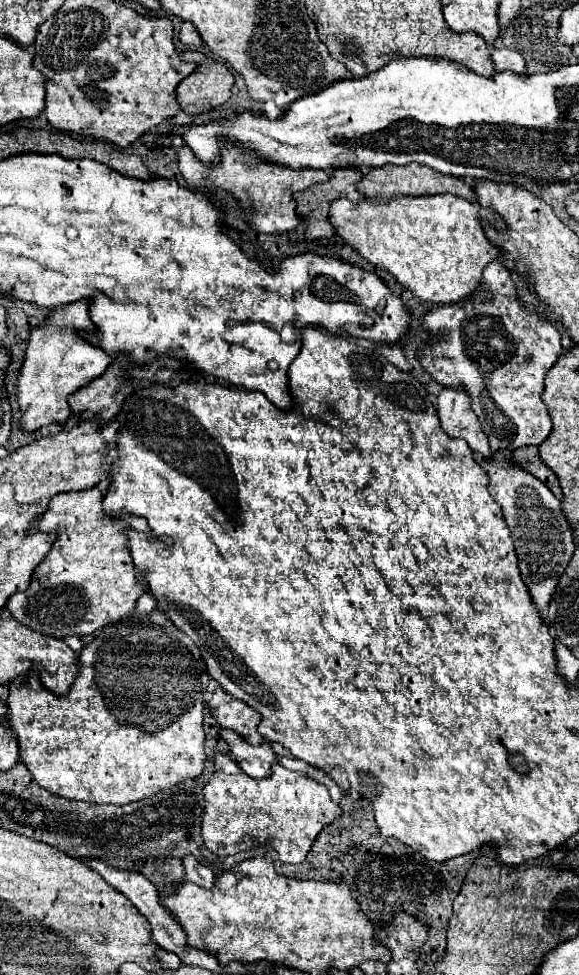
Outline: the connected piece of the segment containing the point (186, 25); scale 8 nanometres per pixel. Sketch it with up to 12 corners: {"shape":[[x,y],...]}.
{"shape":[[190,22],[180,26],[180,42],[190,48],[204,44]]}

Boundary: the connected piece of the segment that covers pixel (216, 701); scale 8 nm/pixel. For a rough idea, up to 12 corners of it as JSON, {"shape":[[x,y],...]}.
{"shape":[[216,688],[208,706],[222,728],[264,742],[261,715]]}

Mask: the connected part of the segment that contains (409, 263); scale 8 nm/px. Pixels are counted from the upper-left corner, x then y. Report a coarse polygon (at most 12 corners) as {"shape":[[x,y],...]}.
{"shape":[[460,196],[338,198],[336,234],[424,302],[470,296],[504,222]]}

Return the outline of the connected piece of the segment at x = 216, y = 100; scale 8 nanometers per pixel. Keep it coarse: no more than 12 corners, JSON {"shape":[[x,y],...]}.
{"shape":[[186,50],[198,68],[178,86],[194,116],[228,102],[234,76],[224,62]]}

